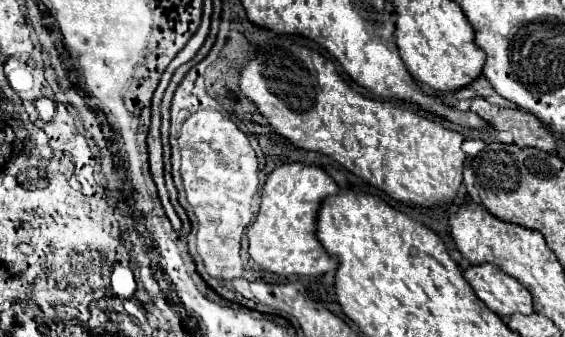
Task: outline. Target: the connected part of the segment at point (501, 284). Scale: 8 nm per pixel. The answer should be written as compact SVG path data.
M492 264L470 266L464 270L464 278L474 294L498 316L512 316L516 312L528 316L534 312L530 292L508 274L500 274Z

